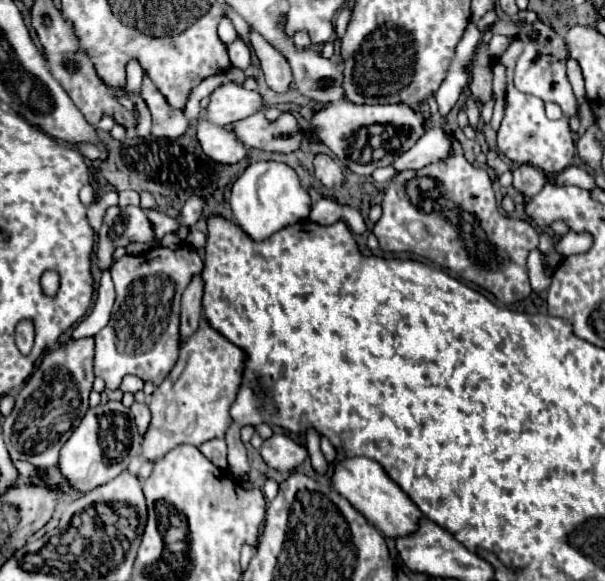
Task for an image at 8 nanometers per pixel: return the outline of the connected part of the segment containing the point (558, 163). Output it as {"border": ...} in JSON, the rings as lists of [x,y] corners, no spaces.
{"border":[[[515,37],[511,41],[511,45],[497,59],[507,69],[505,117],[497,131],[497,147],[507,159],[511,159],[515,163],[527,163],[527,165],[539,167],[547,175],[559,173],[571,163],[571,157],[575,155],[575,143],[573,143],[573,131],[569,129],[569,117],[561,117],[557,121],[547,119],[541,99],[533,97],[533,95],[519,93],[513,87],[513,69],[515,69],[515,61],[521,55],[521,51],[523,51],[523,41],[519,37]]]}

